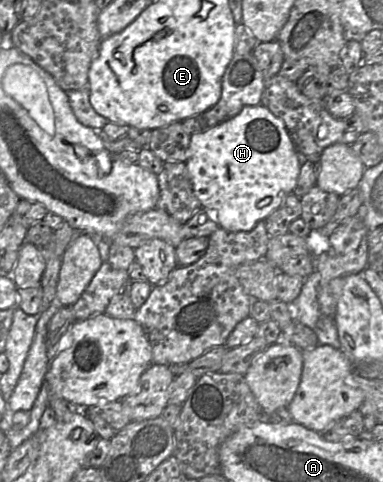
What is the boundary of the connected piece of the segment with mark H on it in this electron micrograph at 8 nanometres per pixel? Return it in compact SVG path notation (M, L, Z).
M262 104L245 106L233 117L192 134L185 163L202 208L213 215L220 228L231 232L251 231L259 221L265 221L293 193L301 168L284 122Z

